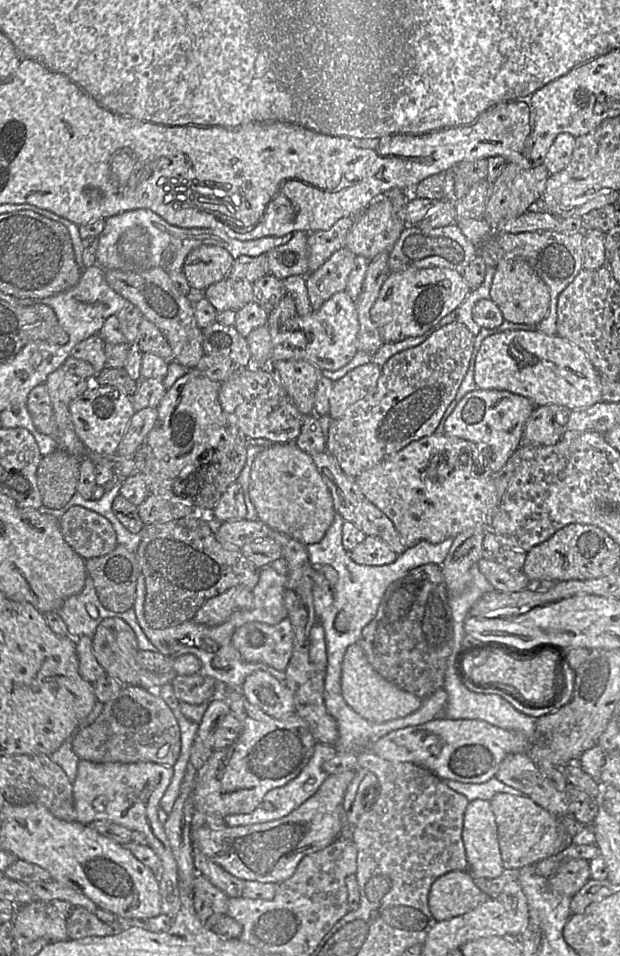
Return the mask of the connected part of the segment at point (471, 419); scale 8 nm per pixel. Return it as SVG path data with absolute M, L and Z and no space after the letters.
M476 389L467 393L456 405L453 412L444 422L444 434L446 436L462 438L476 444L488 445L491 449L492 465L490 469L497 473L521 446L524 427L527 420L535 409L535 405L522 395L513 394L507 391L494 389Z

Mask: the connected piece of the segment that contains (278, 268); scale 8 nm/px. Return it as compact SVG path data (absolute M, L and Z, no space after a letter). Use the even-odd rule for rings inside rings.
M303 231L294 232L285 244L270 250L268 255L269 274L280 280L290 276L307 276L308 269L308 236Z

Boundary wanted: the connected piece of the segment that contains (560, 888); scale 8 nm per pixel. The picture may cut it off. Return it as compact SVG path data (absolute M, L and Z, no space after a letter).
M574 859L564 864L556 874L548 877L548 887L553 892L572 897L589 879L589 861Z

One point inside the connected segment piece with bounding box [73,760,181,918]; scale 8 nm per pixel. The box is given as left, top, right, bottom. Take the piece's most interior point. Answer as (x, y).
(128, 794)

